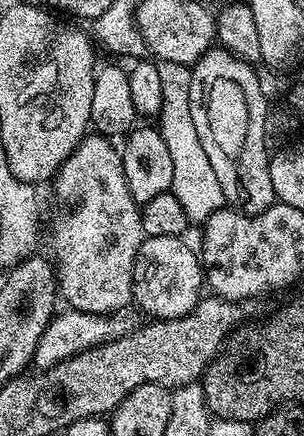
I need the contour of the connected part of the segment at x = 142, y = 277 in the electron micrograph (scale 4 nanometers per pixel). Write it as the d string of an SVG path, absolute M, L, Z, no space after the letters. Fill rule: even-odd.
M149 235L136 251L134 273L132 274L132 298L148 317L156 319L177 319L188 315L202 298L206 280L202 259L195 250L184 244L183 238L154 237Z

